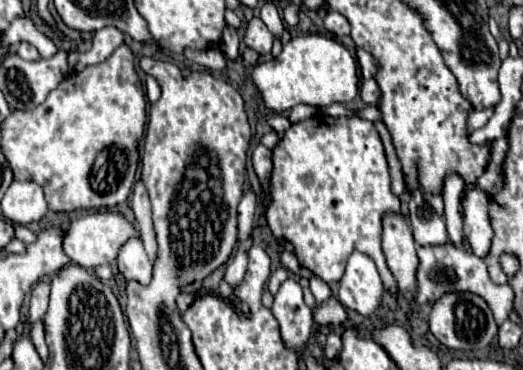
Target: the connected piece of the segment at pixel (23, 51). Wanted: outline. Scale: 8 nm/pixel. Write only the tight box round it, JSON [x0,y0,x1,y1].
[17,43,41,61]

